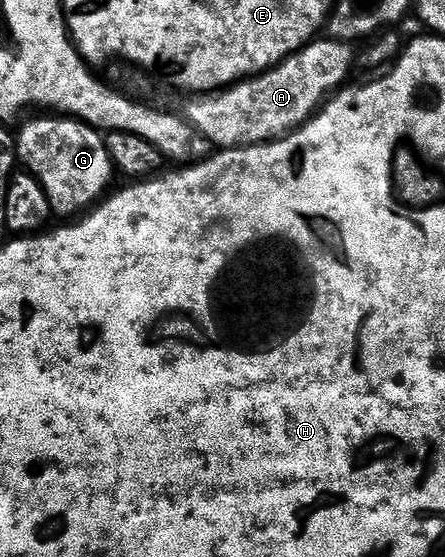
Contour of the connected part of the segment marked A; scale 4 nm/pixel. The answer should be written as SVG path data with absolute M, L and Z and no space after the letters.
M333 39L322 40L311 41L292 56L285 57L274 68L267 69L256 77L247 77L244 81L212 93L191 96L187 100L190 102L186 109L184 108L186 120L192 122L210 140L211 146L219 150L240 149L243 145L264 145L293 133L322 108L331 94L347 84L346 76L349 75L350 68L355 68L356 65L356 49L353 44Z

